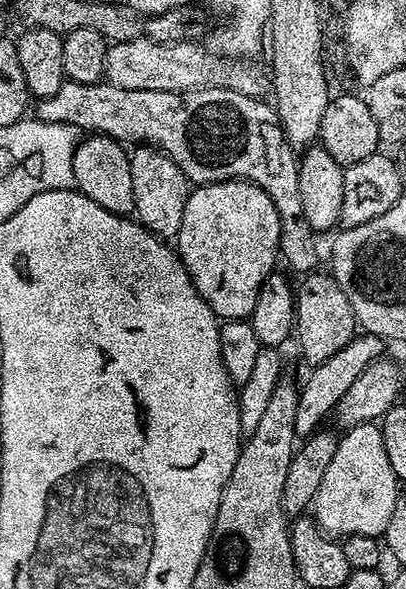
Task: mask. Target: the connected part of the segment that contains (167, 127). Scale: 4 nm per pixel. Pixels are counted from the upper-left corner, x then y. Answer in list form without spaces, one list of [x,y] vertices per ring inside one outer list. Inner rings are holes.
[[[64,81],[61,89],[57,89],[57,93],[48,96],[47,99],[38,100],[37,118],[46,123],[64,123],[65,125],[73,125],[78,127],[83,133],[98,133],[107,135],[110,139],[117,139],[124,145],[150,145],[159,148],[165,152],[175,164],[181,169],[181,173],[185,173],[188,183],[192,185],[202,185],[204,183],[227,183],[231,179],[242,179],[244,183],[256,183],[260,189],[273,201],[273,209],[277,209],[277,217],[279,218],[279,255],[292,267],[300,273],[314,272],[320,265],[319,251],[315,248],[315,239],[317,233],[309,225],[309,220],[305,218],[305,208],[301,206],[301,188],[297,181],[299,176],[299,160],[294,148],[291,148],[289,141],[283,132],[283,126],[279,120],[279,115],[275,112],[274,106],[270,102],[266,103],[266,98],[256,97],[254,95],[242,95],[228,87],[197,87],[193,91],[162,91],[161,89],[121,89],[117,85],[106,81],[98,83],[72,83]]]

